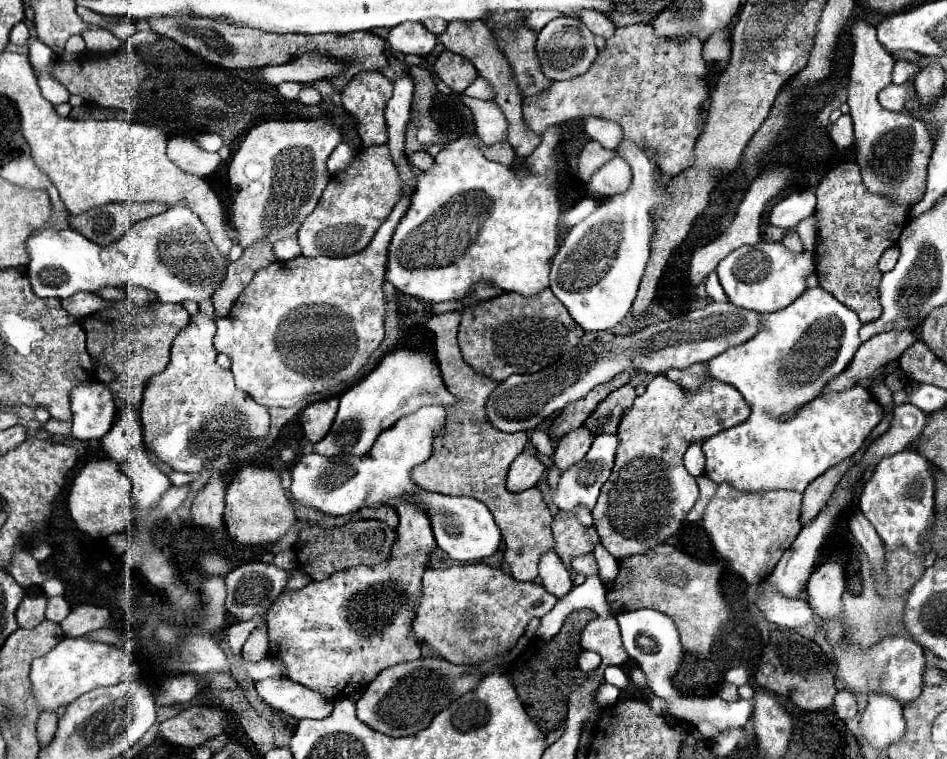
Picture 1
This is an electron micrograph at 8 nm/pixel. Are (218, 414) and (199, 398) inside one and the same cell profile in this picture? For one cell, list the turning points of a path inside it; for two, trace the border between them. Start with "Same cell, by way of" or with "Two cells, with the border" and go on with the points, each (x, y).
Same cell, by way of (206, 408)

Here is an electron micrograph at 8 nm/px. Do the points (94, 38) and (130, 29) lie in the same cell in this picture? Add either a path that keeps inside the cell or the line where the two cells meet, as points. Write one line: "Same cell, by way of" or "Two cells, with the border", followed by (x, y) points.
Two cells, with the border (104, 27), (108, 31), (111, 31), (124, 44)

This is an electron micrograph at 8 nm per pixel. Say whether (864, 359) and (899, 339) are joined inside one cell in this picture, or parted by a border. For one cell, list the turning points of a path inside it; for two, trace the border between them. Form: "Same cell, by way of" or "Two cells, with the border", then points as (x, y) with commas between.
Same cell, by way of (864, 356), (899, 347)

